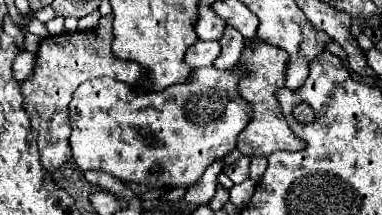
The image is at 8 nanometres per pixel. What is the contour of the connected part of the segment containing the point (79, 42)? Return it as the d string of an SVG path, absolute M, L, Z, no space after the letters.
M102 16L100 24L94 30L88 32L64 32L58 36L48 36L40 42L36 54L34 54L34 72L30 78L20 82L20 90L24 96L24 110L30 116L32 128L38 132L38 150L40 150L40 164L54 172L64 162L72 158L70 152L70 112L68 105L72 100L72 92L88 78L98 76L110 76L114 80L120 80L128 84L130 88L138 88L142 80L146 80L150 74L136 62L120 60L112 52L112 20L114 16Z

